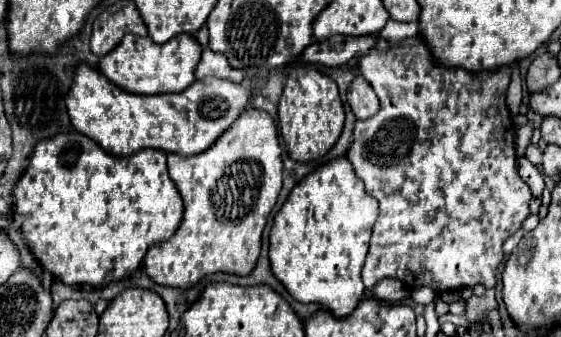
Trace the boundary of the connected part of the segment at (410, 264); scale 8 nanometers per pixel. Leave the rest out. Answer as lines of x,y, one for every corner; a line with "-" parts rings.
425,42
415,44
415,46
393,46
383,52
373,50
365,56
359,58
359,70
363,78
373,84
373,90
377,98
381,100
381,110
369,118
369,120
357,120
355,130
353,130
353,142
347,150
347,160
353,164
353,170
359,180
363,180
365,190
377,198
379,202
379,216
373,226
373,236
369,244
369,254
363,266
363,284
367,290
375,286
377,280
381,278
399,278
405,282
409,290
419,288
419,286
431,286
435,292
451,292
463,286
473,288
475,284
485,284
485,288
495,286
495,272
497,266
503,260
503,242
515,234
521,228
521,222
529,216
529,200
531,200
531,190
523,182
523,178
517,172
517,158
515,158
515,128
513,120
509,116
507,104
505,104
505,94
507,86
511,80
511,72
507,66
495,68
495,70
483,70
479,74
473,74
463,68
447,68
439,64
433,58
433,52

